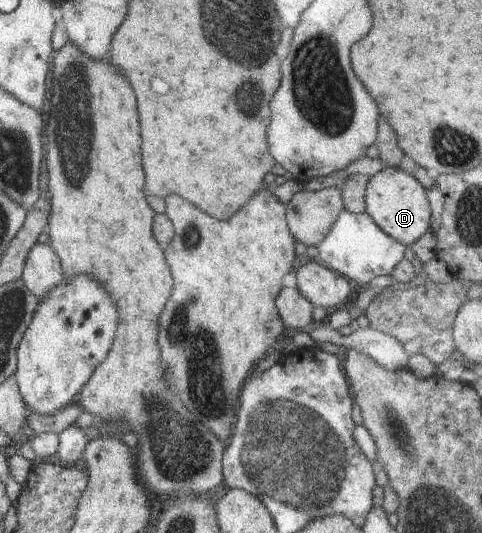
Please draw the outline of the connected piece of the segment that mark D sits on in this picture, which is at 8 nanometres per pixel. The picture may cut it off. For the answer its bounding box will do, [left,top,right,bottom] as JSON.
[365,167,431,247]

